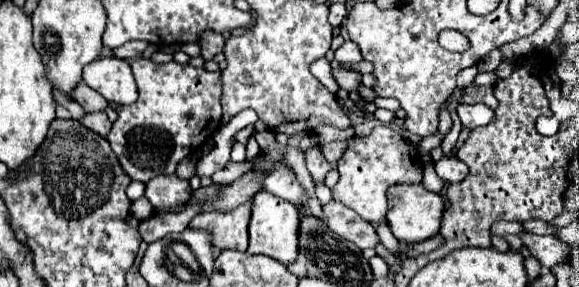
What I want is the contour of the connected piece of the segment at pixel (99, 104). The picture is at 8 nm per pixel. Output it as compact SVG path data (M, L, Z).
M80 82L78 88L74 88L74 102L78 102L86 112L100 112L108 106L108 102L98 92L88 88L84 82Z

